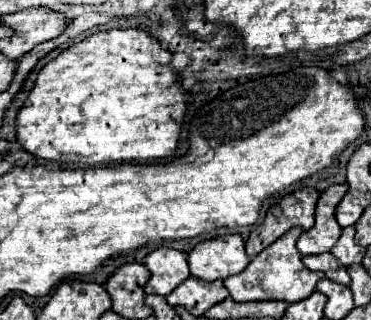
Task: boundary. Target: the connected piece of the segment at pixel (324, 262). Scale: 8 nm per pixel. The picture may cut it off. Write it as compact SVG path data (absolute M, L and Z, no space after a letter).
M321 253L321 255L309 255L303 257L303 263L307 269L311 271L323 271L327 279L341 283L341 285L349 285L349 273L345 267L341 267L341 263L331 255L331 253Z

